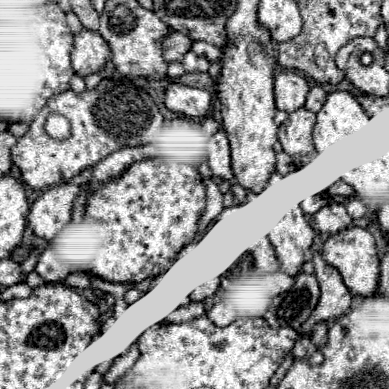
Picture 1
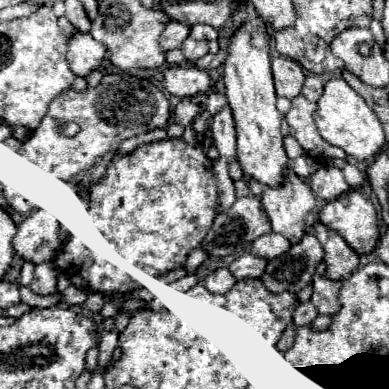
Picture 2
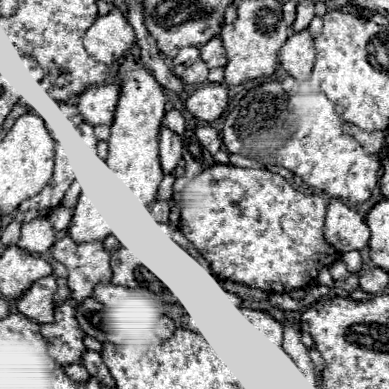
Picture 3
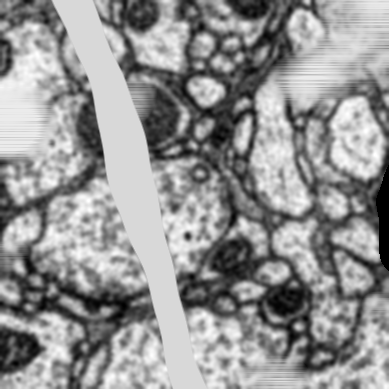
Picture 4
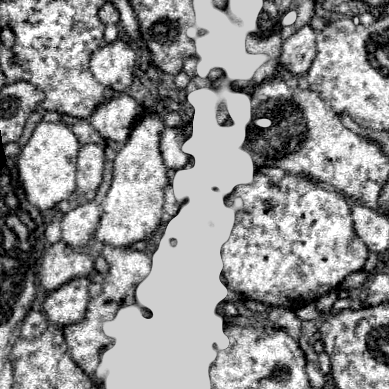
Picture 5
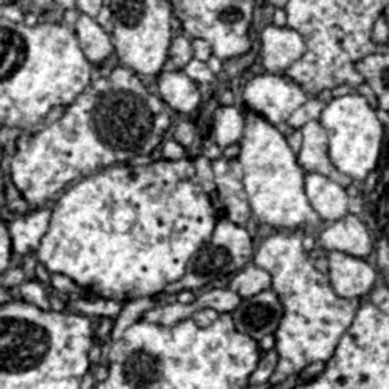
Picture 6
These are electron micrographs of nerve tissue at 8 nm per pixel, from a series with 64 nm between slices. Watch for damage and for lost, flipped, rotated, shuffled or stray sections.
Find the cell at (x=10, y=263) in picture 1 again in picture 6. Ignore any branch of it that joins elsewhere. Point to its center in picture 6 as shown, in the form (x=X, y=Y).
(x=32, y=291)

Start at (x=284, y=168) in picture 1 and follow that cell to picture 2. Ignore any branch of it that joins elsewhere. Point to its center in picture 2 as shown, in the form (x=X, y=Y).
(x=294, y=150)

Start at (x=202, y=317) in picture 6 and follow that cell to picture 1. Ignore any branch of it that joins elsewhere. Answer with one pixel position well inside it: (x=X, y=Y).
(x=223, y=314)

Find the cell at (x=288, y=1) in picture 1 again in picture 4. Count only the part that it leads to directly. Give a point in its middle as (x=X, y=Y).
(x=305, y=32)

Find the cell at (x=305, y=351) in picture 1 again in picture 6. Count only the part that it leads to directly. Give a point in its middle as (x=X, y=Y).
(x=268, y=362)

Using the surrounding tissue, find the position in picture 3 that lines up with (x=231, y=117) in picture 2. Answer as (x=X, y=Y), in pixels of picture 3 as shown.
(x=162, y=143)

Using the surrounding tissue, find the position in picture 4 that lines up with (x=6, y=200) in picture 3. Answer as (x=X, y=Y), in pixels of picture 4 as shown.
(x=365, y=174)

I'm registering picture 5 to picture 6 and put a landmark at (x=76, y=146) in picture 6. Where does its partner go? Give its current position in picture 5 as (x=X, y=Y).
(x=325, y=150)

